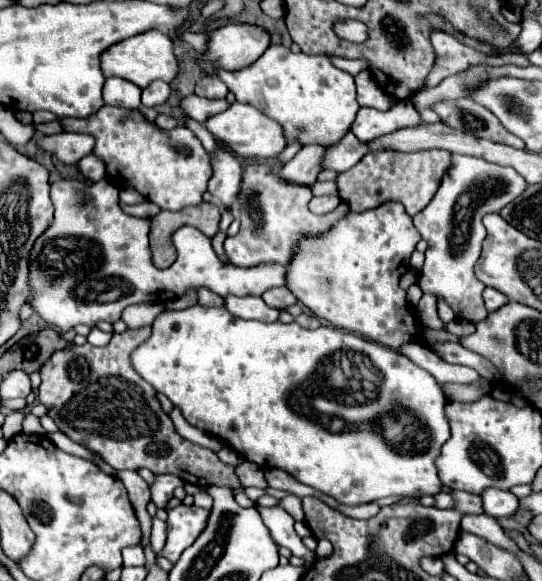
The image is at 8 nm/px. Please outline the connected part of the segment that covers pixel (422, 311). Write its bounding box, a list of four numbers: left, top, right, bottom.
[415,293,443,329]

